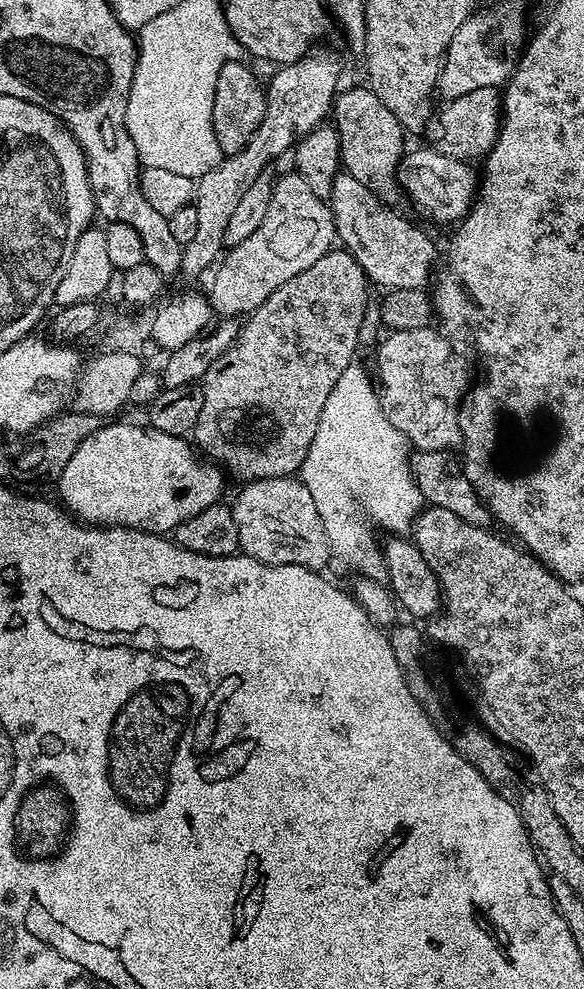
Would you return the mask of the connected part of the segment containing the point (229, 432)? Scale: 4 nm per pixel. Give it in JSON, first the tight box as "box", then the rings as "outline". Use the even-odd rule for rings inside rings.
{"box":[190,250,370,482],"outline":[[[343,250],[326,253],[322,258],[318,258],[318,262],[314,262],[314,266],[309,266],[307,270],[302,270],[302,274],[290,278],[290,282],[278,286],[278,290],[274,290],[274,294],[270,294],[270,298],[266,298],[262,306],[255,308],[241,323],[240,332],[234,338],[232,345],[204,371],[202,414],[198,414],[198,422],[190,436],[195,447],[203,455],[205,452],[212,459],[209,461],[219,465],[231,479],[233,476],[234,479],[240,480],[239,482],[247,482],[299,473],[306,458],[306,450],[310,450],[310,442],[314,442],[314,430],[318,430],[318,418],[322,418],[322,406],[326,406],[326,398],[330,398],[330,390],[334,390],[334,382],[338,382],[338,378],[342,378],[342,374],[353,363],[352,355],[356,352],[360,326],[364,322],[364,311],[368,308],[368,288],[370,289],[370,281],[364,275],[362,266],[358,266],[358,262],[351,254]]]}

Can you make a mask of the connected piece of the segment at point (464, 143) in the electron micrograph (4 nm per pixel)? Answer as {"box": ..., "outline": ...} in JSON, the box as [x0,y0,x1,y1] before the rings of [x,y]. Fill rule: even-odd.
{"box":[427,88,502,161],"outline":[[[483,88],[470,90],[462,98],[454,98],[443,105],[445,108],[435,113],[427,129],[427,143],[435,152],[446,154],[450,158],[479,161],[491,152],[496,144],[502,123],[502,96],[497,89]]]}

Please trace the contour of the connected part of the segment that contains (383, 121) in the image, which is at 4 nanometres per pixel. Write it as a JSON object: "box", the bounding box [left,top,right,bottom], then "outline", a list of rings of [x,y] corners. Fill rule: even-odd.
{"box":[334,87,406,202],"outline":[[[371,87],[341,91],[334,101],[334,127],[340,135],[340,158],[343,171],[348,172],[362,186],[366,186],[385,201],[392,202],[398,196],[400,161],[406,155],[404,148],[405,128],[398,118],[381,102]]]}

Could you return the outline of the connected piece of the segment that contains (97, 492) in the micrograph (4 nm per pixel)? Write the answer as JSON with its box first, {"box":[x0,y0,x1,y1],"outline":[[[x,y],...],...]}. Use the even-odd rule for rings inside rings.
{"box":[58,423,225,534],"outline":[[[105,423],[97,432],[90,434],[90,438],[86,438],[86,442],[82,442],[82,446],[78,446],[78,450],[74,450],[70,462],[66,462],[66,470],[62,470],[58,481],[58,489],[60,488],[60,497],[58,497],[58,500],[77,520],[93,526],[123,526],[125,528],[140,528],[144,532],[172,534],[175,533],[177,526],[183,520],[194,518],[194,514],[202,514],[202,510],[206,510],[211,504],[217,503],[223,497],[220,495],[224,492],[225,473],[216,466],[208,466],[212,468],[200,468],[199,462],[196,461],[196,456],[198,457],[197,449],[185,437],[166,434],[151,426],[144,428],[139,428],[136,424]]]}

